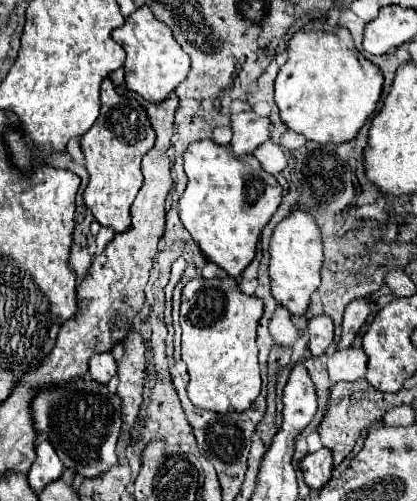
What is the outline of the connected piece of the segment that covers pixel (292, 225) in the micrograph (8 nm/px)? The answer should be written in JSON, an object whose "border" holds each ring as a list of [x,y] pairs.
{"border":[[[294,209],[290,217],[278,223],[270,239],[270,279],[276,303],[286,307],[296,317],[304,315],[312,293],[320,287],[320,267],[322,267],[320,229],[306,211]]]}

